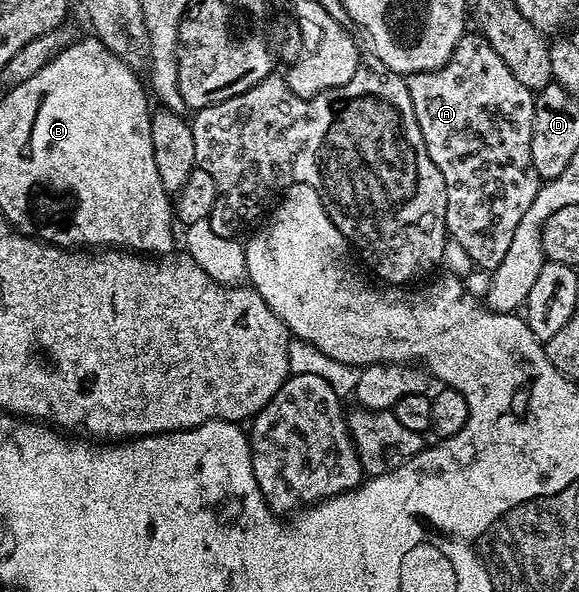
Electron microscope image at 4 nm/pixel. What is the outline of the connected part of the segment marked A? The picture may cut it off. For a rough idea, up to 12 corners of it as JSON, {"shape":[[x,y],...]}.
{"shape":[[485,37],[406,86],[449,240],[504,263],[540,184],[535,94]]}

